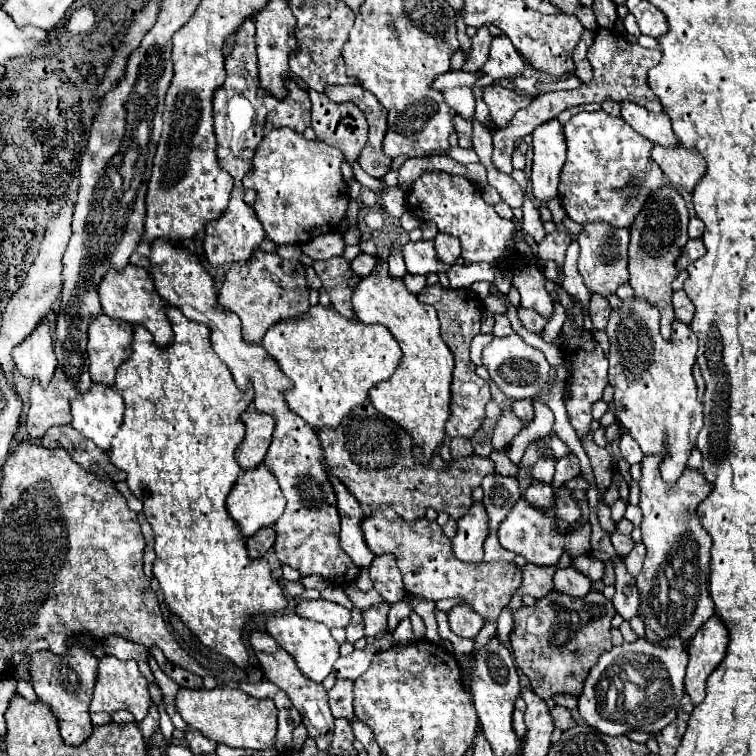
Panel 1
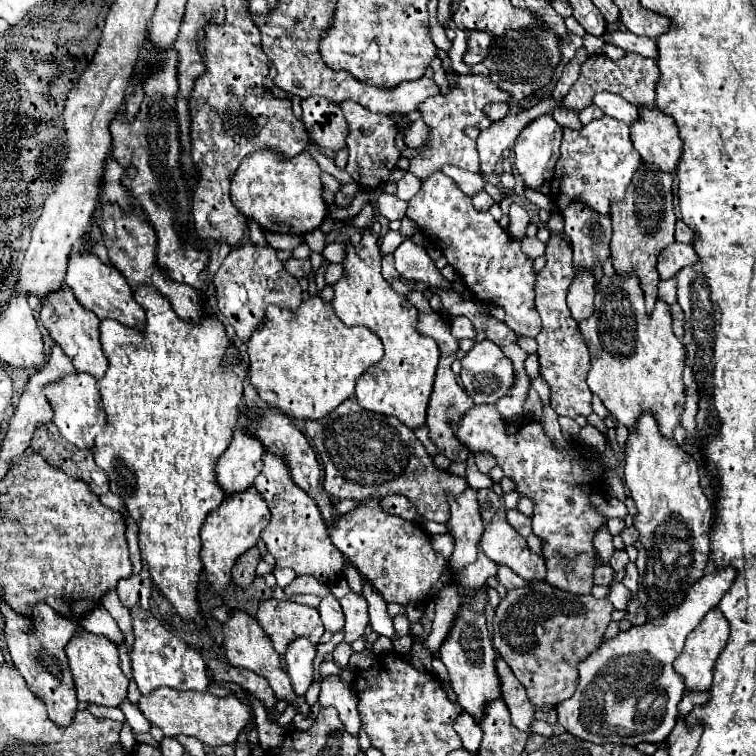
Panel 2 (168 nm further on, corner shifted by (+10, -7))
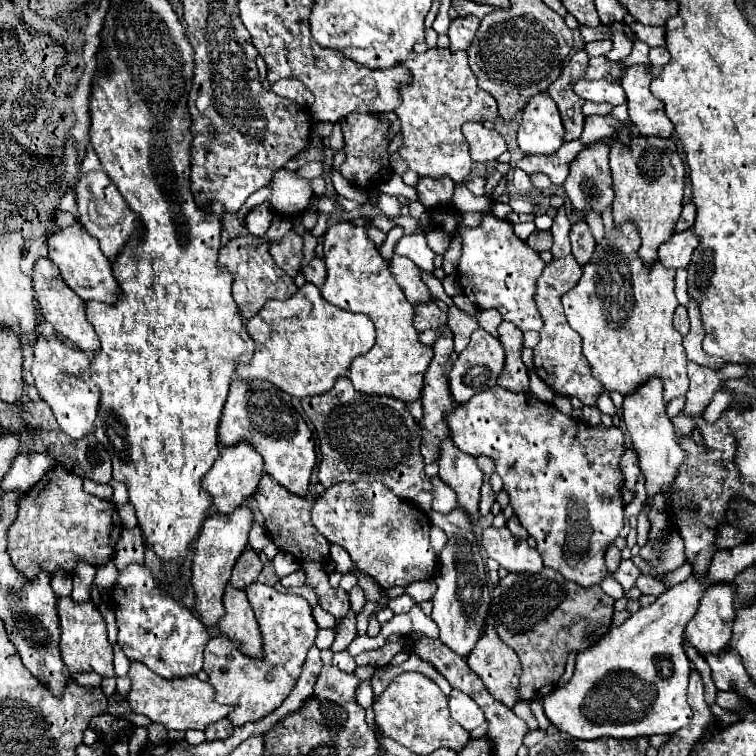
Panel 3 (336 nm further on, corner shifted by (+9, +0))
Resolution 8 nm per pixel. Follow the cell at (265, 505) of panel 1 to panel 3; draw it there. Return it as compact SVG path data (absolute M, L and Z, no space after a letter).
M250 498L244 500L242 506L236 508L232 514L216 512L202 524L202 532L196 544L196 556L192 560L192 586L196 592L196 610L206 628L216 626L216 622L224 616L224 606L222 606L224 588L230 580L232 566L236 564L242 550L246 550L248 546L248 532L252 524L254 524L254 512L250 508Z

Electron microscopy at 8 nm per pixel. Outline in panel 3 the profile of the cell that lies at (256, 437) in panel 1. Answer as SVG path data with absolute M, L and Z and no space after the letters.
M242 440L242 444L224 446L220 450L218 460L214 462L210 472L202 480L202 488L212 494L214 508L218 512L234 512L234 508L238 508L244 498L248 498L250 494L256 492L256 486L258 486L258 480L260 480L262 472L264 472L262 456L254 450L254 446L250 442Z

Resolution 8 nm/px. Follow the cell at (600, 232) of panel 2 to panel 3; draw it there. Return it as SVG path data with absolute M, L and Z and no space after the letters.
M594 144L572 160L564 190L572 208L582 216L586 216L586 210L594 210L602 216L602 212L612 206L614 192L608 168L608 148L604 144Z

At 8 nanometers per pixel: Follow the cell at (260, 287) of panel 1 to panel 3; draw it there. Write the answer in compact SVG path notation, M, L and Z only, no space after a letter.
M252 234L232 238L220 250L218 266L228 270L234 276L232 292L234 292L234 300L238 304L238 312L244 320L250 320L252 316L256 316L268 300L288 300L298 292L294 278L290 278L286 272L282 272L276 266L274 258L270 254L270 242L266 238L256 238Z

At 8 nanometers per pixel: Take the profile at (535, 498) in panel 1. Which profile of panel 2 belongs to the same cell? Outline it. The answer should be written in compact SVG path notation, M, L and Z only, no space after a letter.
M511 509L507 513L507 523L521 535L521 537L529 537L531 535L531 517L519 513L517 509Z

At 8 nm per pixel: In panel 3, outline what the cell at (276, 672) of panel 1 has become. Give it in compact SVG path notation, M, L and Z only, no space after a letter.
M228 584L226 592L224 592L224 608L226 608L226 614L218 622L220 634L228 636L228 640L236 642L238 648L246 656L260 658L264 654L262 634L260 634L256 616L252 612L252 606L246 598L246 592L236 590Z

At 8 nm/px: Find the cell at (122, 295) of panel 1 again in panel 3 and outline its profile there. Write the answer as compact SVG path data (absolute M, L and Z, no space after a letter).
M74 224L70 228L58 230L48 238L48 258L60 268L64 282L84 300L98 300L104 304L116 304L122 296L122 288L112 274L112 262L102 254L98 240L92 238L82 226Z

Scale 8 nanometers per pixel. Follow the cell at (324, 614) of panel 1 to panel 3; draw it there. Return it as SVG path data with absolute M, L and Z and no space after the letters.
M260 582L250 584L246 594L262 630L264 658L256 660L244 656L242 652L238 652L238 644L228 642L228 638L224 636L210 638L204 652L204 672L210 676L208 682L216 690L216 700L220 704L236 706L236 710L230 712L230 720L234 726L256 722L284 702L284 698L294 688L298 672L302 672L306 652L314 644L318 634L318 624L306 598L296 594L280 594L272 586Z

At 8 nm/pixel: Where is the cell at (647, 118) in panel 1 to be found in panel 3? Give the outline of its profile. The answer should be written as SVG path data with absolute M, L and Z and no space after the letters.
M580 78L574 84L574 92L590 102L608 102L612 106L620 106L626 104L626 92L622 90L620 84L616 82L608 82L608 80L584 80Z

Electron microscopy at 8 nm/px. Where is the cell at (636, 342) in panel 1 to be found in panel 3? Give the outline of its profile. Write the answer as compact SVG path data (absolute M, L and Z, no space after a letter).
M624 224L622 228L614 228L610 238L604 238L584 268L580 282L562 296L564 312L568 324L582 336L584 340L584 356L592 368L592 376L602 384L606 392L620 392L622 396L634 394L644 382L652 378L660 378L664 382L664 402L668 404L672 398L688 392L688 376L686 376L686 354L682 348L682 334L674 330L672 316L678 306L674 296L674 272L672 268L664 268L654 264L652 272L648 272L638 258L638 230L632 224Z

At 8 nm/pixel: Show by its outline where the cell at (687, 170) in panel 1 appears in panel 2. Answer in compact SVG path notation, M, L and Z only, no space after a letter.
M639 105L639 121L631 125L631 139L635 149L639 151L641 159L645 159L647 163L655 163L659 169L673 173L679 159L681 159L681 151L683 151L683 143L679 139L677 133L677 125L673 123L673 117L661 113L657 107L645 107Z

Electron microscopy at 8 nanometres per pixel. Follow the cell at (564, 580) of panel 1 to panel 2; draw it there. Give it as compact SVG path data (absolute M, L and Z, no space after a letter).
M485 403L485 405L475 405L465 413L465 417L461 419L455 435L471 451L471 455L491 453L497 459L497 465L503 469L505 477L515 481L515 485L517 485L515 489L519 491L519 495L529 497L535 503L531 519L533 519L533 533L541 539L541 545L543 545L543 559L545 559L545 567L547 567L545 581L553 587L563 589L563 591L591 593L591 589L593 589L593 569L599 565L597 551L593 547L593 535L597 533L597 529L601 529L607 523L607 517L603 517L595 509L595 505L589 501L589 495L593 495L601 489L593 471L589 469L591 459L575 443L571 443L569 449L557 447L545 435L543 425L537 419L525 417L517 425L515 433L507 433L507 425L509 423L501 417L497 407L493 403Z

